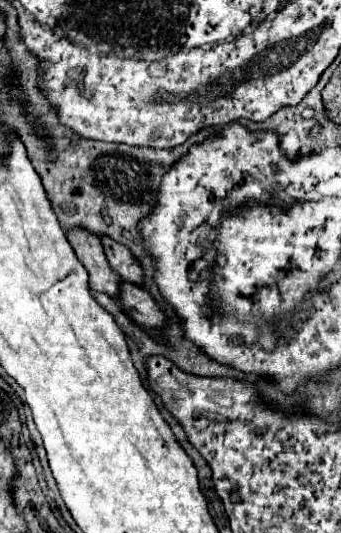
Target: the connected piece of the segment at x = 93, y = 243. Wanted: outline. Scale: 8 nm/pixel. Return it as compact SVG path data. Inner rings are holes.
M73 227L67 231L67 239L77 253L77 259L89 273L89 287L93 291L105 291L115 297L119 291L121 277L109 267L99 237L95 233L89 233L87 229Z

